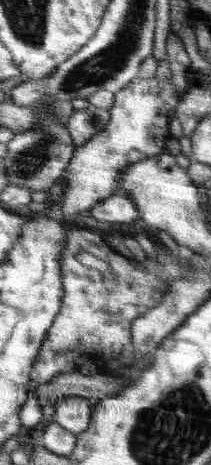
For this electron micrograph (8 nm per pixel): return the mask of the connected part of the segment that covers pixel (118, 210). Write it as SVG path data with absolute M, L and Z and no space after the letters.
M116 192L113 196L106 198L102 203L95 205L87 214L100 220L120 224L140 219L140 214L135 203L124 192Z

